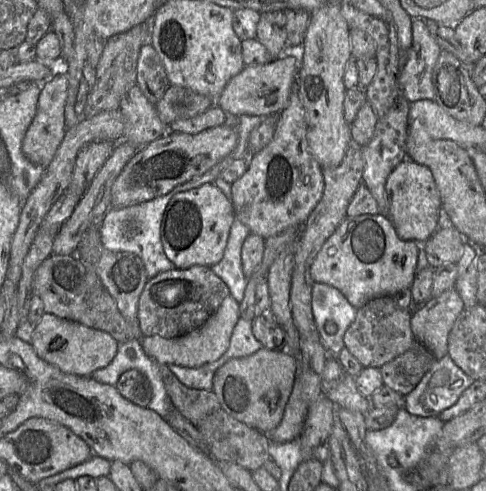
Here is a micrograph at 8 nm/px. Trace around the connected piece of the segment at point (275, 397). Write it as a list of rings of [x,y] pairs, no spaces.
[[[262,348],[240,358],[233,358],[220,367],[213,378],[212,391],[220,406],[238,421],[269,434],[282,421],[286,404],[291,395],[299,362],[288,351]]]

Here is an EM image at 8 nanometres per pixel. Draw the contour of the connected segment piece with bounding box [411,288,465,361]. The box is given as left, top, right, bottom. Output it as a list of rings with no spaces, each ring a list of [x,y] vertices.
[[[452,288],[413,311],[411,330],[415,341],[426,347],[436,361],[448,354],[450,332],[464,310],[460,295]]]

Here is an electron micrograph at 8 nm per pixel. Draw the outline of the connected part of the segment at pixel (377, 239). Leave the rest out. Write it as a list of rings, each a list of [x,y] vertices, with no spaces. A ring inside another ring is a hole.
[[[387,215],[346,217],[317,254],[310,276],[314,283],[338,289],[353,307],[359,309],[372,298],[394,296],[411,288],[421,248],[421,243],[401,239]]]

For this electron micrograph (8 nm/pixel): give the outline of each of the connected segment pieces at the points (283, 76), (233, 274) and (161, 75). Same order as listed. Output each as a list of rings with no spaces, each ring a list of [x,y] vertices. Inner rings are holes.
[[[303,47],[295,49],[298,55],[277,58],[262,65],[245,66],[230,79],[216,100],[216,105],[230,115],[270,116],[279,114],[288,104],[302,63]]]
[[[236,218],[232,224],[222,260],[210,266],[211,270],[228,286],[230,296],[238,303],[243,300],[249,281],[243,272],[241,249],[250,233],[247,226]]]
[[[150,44],[142,45],[137,60],[136,86],[155,105],[170,85],[156,50]]]

